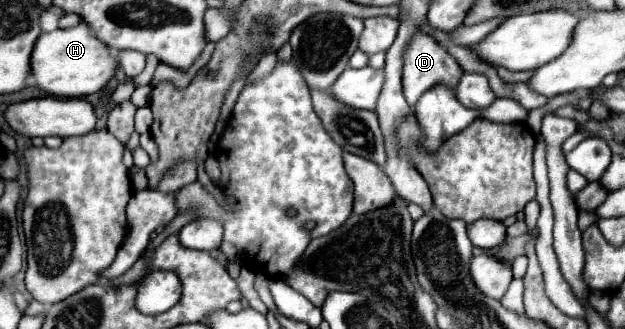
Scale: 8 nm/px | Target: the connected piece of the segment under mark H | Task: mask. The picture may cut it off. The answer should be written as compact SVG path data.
M86 23L72 29L56 29L42 33L32 53L32 77L40 89L56 97L86 97L100 91L110 79L114 79L120 67L118 53L102 43Z

